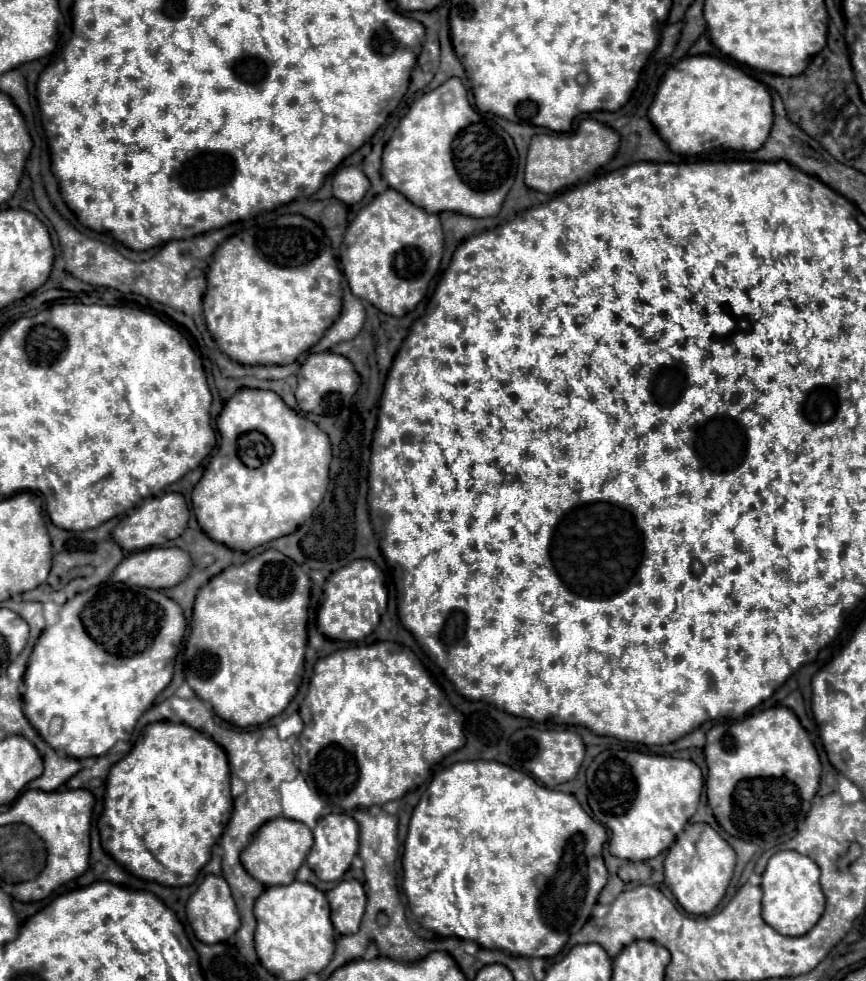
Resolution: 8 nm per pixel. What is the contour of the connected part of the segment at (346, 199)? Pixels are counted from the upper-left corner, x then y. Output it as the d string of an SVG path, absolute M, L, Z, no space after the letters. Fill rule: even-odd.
M344 166L332 178L332 194L344 204L356 204L368 192L370 182L358 166Z

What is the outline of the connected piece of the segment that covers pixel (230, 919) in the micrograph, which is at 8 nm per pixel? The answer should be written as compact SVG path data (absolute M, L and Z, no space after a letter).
M208 874L204 878L204 882L198 886L198 890L190 896L190 900L186 904L186 914L188 914L188 922L190 922L196 938L204 944L226 942L240 928L240 916L238 916L236 904L232 900L230 888L222 876Z

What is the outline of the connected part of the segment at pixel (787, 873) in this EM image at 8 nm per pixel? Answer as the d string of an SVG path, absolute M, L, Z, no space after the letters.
M794 850L776 852L762 874L762 918L778 934L802 936L806 934L824 912L824 894L820 890L820 868L814 860Z

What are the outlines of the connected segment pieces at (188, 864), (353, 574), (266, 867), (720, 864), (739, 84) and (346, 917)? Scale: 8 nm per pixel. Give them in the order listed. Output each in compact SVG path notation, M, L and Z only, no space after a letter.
M154 722L154 724L148 724L138 742L134 744L134 748L120 760L116 762L112 768L110 768L110 776L108 776L108 782L106 782L106 794L104 794L104 812L100 816L100 834L102 834L102 846L104 850L114 858L118 860L128 872L132 872L134 876L138 878L144 878L144 880L152 880L152 882L158 882L158 884L164 884L164 886L186 886L186 884L192 884L194 878L198 876L200 868L210 860L210 850L214 846L214 842L218 840L218 836L222 834L224 826L228 824L232 816L232 794L230 794L230 768L228 768L228 762L226 762L226 752L220 744L216 744L212 738L204 736L202 732L186 726L186 724L174 724L174 722Z
M367 559L354 560L336 570L326 580L322 600L317 610L317 628L330 640L362 640L378 624L388 604L386 576L379 567Z
M274 818L266 822L252 838L252 842L242 850L240 862L264 886L290 884L296 878L298 868L304 864L308 850L312 848L312 832L308 826L288 818Z
M688 824L664 858L664 876L674 898L688 914L710 914L726 894L736 864L732 846L708 824Z
M688 56L668 68L648 108L658 136L676 154L704 154L714 150L758 150L772 128L772 98L766 86L740 68L714 56Z
M342 880L326 892L332 908L332 924L338 934L354 934L360 928L360 920L366 906L366 894L358 880Z

